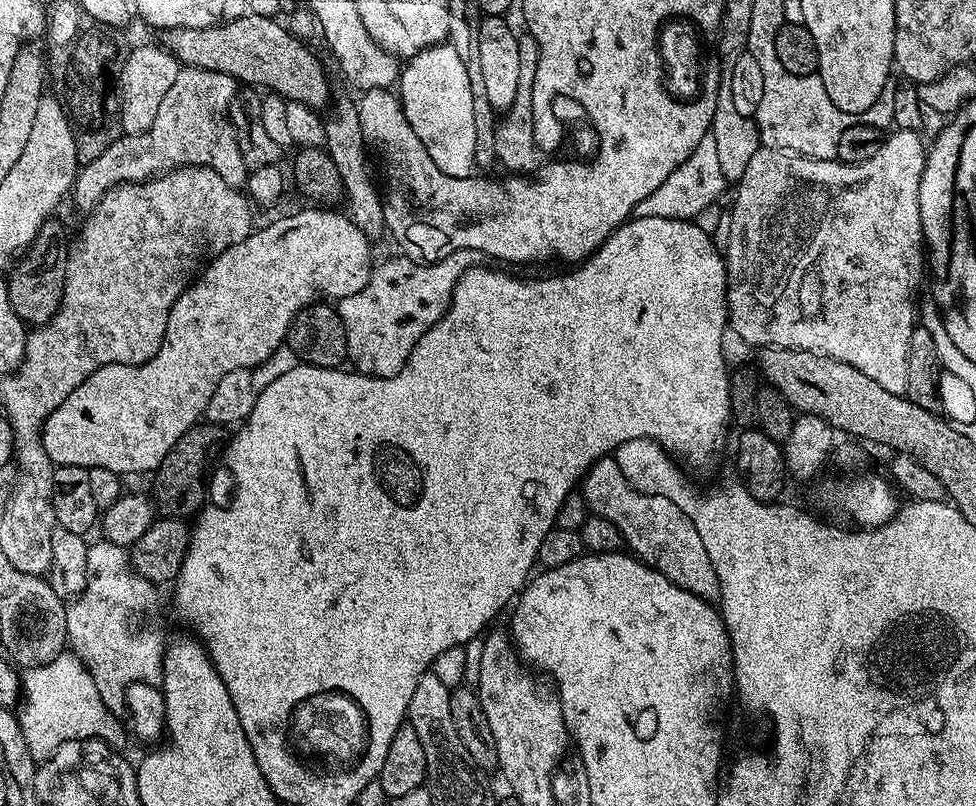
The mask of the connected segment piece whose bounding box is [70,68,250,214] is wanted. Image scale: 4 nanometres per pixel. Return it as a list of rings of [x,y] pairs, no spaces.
[[[184,68],[178,78],[174,78],[174,86],[170,86],[166,98],[162,98],[162,106],[158,106],[158,114],[154,117],[154,126],[150,126],[150,130],[146,130],[142,136],[124,136],[115,140],[105,152],[94,158],[94,162],[83,165],[76,173],[71,199],[76,199],[77,206],[84,214],[88,214],[113,188],[118,188],[121,184],[147,182],[177,168],[209,168],[232,188],[243,189],[247,185],[250,169],[242,158],[240,143],[236,141],[232,121],[228,119],[228,110],[236,99],[237,91],[238,82],[232,76],[201,68]]]

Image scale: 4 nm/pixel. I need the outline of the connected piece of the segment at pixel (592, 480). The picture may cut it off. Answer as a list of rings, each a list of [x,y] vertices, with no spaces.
[[[615,455],[603,456],[590,465],[582,477],[582,495],[589,513],[610,521],[620,531],[627,551],[637,560],[651,564],[670,578],[670,582],[698,598],[712,602],[719,597],[716,571],[702,546],[702,538],[698,538],[698,530],[694,530],[692,519],[667,494],[637,492],[622,474],[622,466],[618,466]]]

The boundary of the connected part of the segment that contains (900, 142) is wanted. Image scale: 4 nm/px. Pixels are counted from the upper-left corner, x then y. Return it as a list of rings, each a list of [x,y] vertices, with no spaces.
[[[919,131],[915,132],[896,132],[892,137],[885,139],[880,145],[878,154],[861,164],[845,164],[839,159],[834,160],[811,160],[805,156],[794,156],[786,152],[773,152],[772,149],[761,147],[759,152],[750,158],[742,178],[735,185],[736,197],[732,200],[732,221],[728,224],[728,252],[726,248],[726,267],[728,270],[728,323],[731,331],[736,331],[748,344],[756,344],[757,349],[762,348],[793,348],[803,352],[817,352],[820,356],[829,356],[838,362],[846,362],[854,366],[854,370],[862,370],[866,378],[874,378],[878,386],[890,390],[896,396],[903,396],[906,390],[906,362],[908,361],[908,351],[910,350],[910,334],[918,320],[918,308],[914,301],[917,299],[916,287],[920,284],[920,275],[926,272],[926,245],[924,243],[924,231],[920,221],[920,207],[918,206],[918,186],[922,178],[924,169],[924,157],[926,155],[926,144]]]

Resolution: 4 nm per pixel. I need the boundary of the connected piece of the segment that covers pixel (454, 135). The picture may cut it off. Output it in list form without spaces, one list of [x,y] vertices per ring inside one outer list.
[[[445,42],[411,57],[400,69],[398,95],[410,130],[414,130],[426,154],[430,154],[434,166],[447,176],[471,177],[476,168],[473,97],[466,69],[454,47]]]

